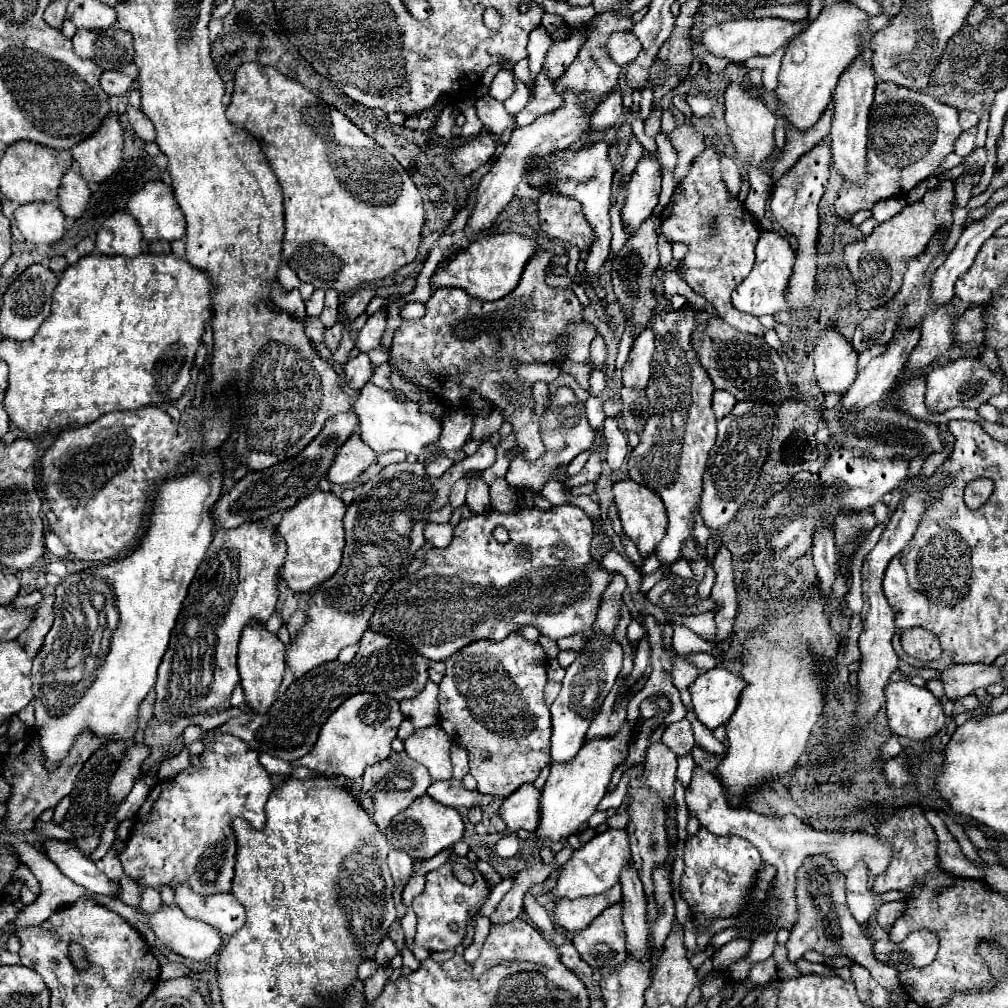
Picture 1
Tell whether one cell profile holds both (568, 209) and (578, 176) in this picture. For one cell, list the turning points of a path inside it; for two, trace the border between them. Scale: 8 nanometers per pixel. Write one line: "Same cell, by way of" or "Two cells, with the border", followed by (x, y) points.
Two cells, with the border (543, 193), (558, 193), (565, 197), (573, 198), (581, 204), (582, 212), (595, 236), (594, 243), (586, 255)

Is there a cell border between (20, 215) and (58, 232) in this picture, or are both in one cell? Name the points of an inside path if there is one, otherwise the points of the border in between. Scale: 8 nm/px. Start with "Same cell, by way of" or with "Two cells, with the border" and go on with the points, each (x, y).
Same cell, by way of (39, 224)

